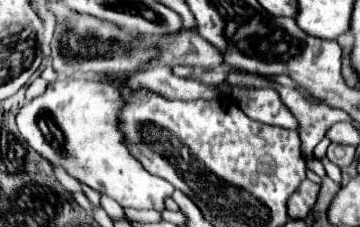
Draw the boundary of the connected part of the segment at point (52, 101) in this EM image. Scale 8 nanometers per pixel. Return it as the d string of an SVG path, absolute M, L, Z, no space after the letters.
M90 77L64 79L50 83L40 97L24 103L16 115L16 123L34 151L52 165L64 167L72 177L98 193L112 197L122 207L164 211L164 203L172 197L174 185L148 173L142 163L128 153L122 143L122 133L118 131L120 107L120 93L112 85L98 83Z

